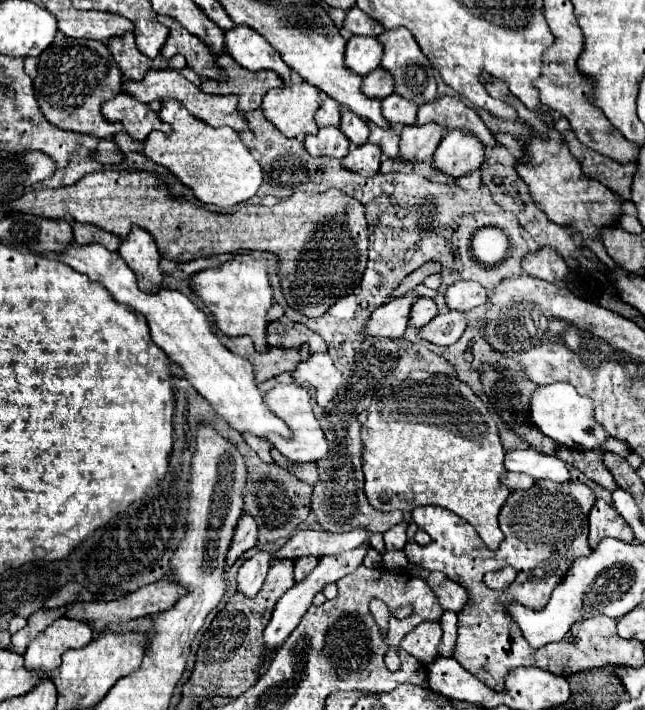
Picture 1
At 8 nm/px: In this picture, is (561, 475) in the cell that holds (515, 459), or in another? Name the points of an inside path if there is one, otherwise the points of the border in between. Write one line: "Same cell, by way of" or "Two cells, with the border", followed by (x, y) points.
Same cell, by way of (538, 468)

